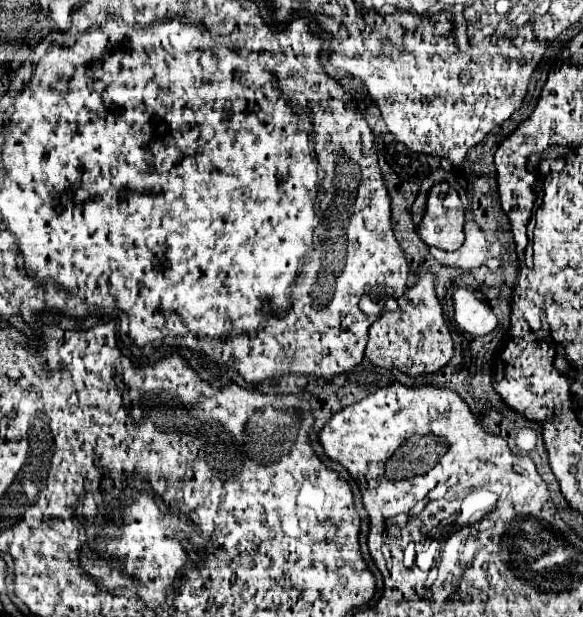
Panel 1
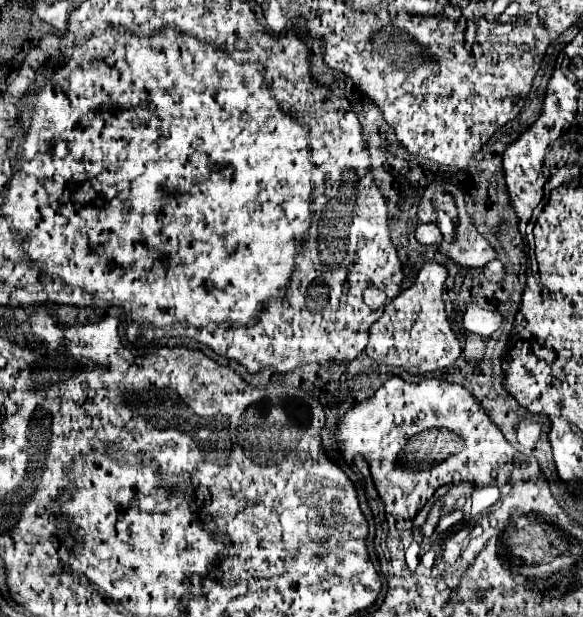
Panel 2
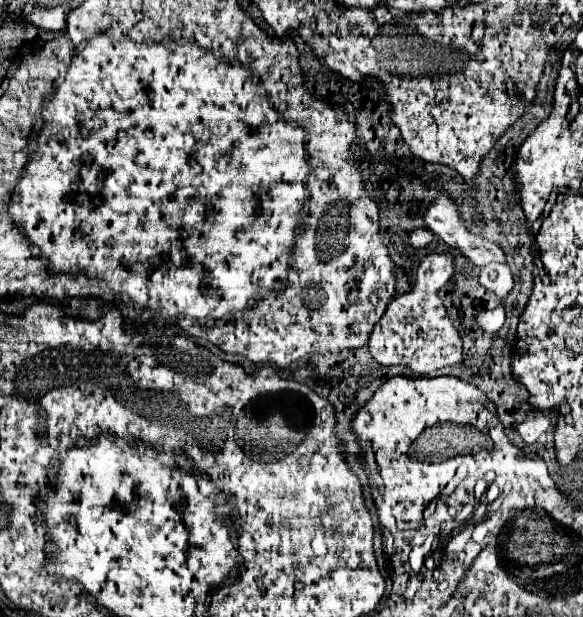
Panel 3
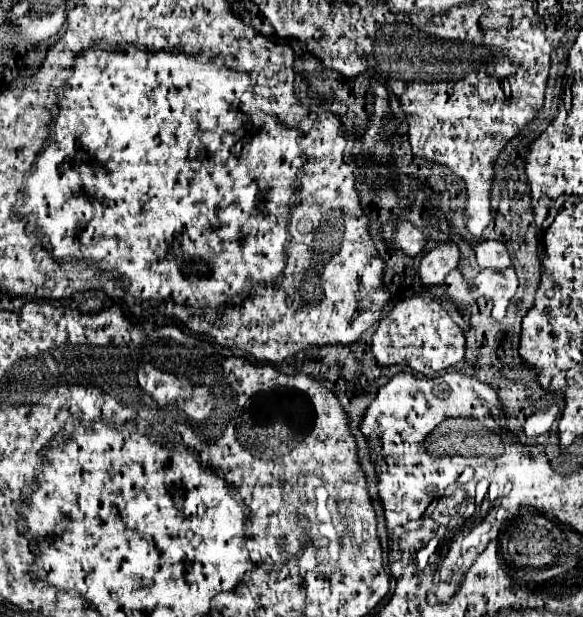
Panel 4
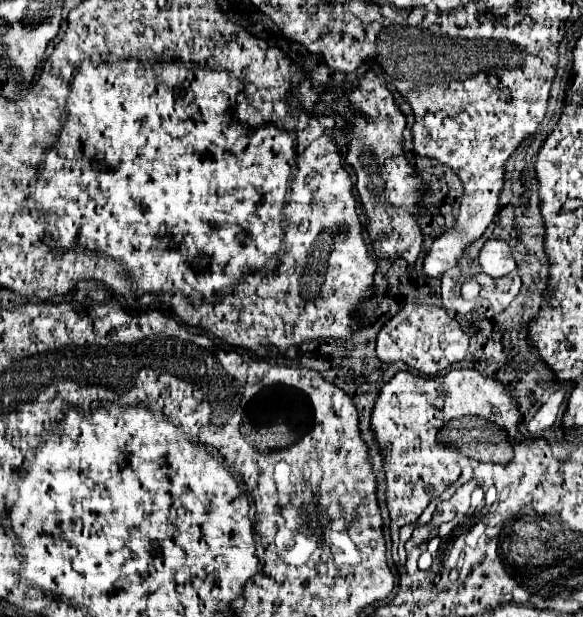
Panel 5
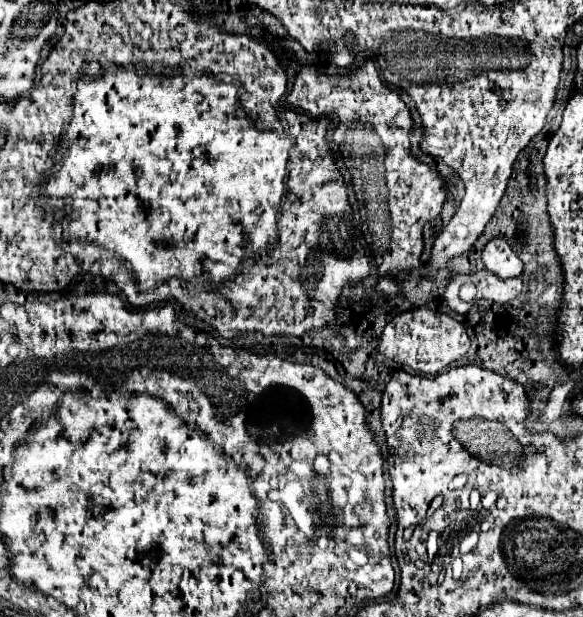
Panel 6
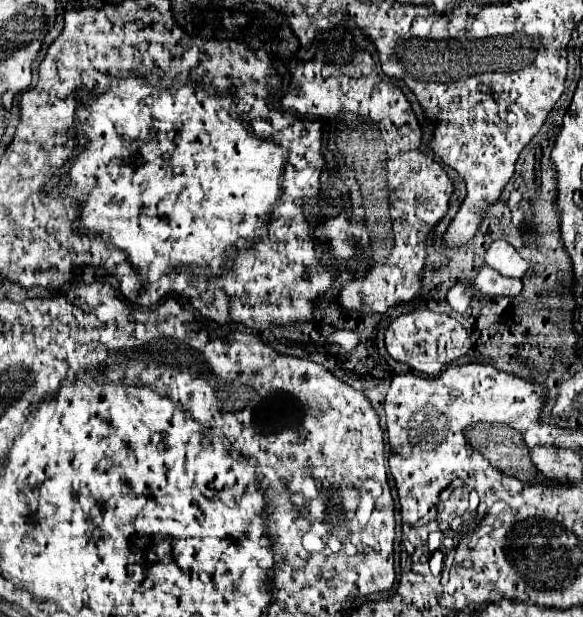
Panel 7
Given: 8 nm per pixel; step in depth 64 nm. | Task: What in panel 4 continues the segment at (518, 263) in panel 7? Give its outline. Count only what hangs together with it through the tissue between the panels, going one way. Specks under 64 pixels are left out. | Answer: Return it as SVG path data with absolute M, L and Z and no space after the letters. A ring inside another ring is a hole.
M484 240L484 242L476 242L472 246L478 266L480 268L496 268L496 270L504 270L510 266L510 256L508 250L502 242L498 240Z

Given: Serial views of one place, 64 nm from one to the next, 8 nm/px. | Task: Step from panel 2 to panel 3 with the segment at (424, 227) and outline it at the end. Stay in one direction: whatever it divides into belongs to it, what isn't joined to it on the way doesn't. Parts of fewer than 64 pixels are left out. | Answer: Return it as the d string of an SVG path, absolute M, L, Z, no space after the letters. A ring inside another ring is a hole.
M416 228L416 230L412 230L412 234L408 238L408 244L416 246L416 248L422 248L422 246L428 246L432 240L434 240L434 232L432 230Z

